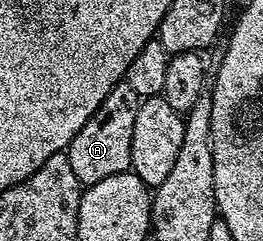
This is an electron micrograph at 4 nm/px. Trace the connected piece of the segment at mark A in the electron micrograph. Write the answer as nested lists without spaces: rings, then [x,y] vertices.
[[[119,82],[110,88],[110,96],[98,104],[98,112],[94,112],[94,116],[82,124],[78,136],[74,136],[66,151],[70,168],[74,168],[74,176],[78,176],[81,187],[98,184],[98,180],[106,180],[106,176],[131,171],[130,144],[134,140],[134,120],[138,116],[141,101],[138,92],[134,92],[128,82]]]

